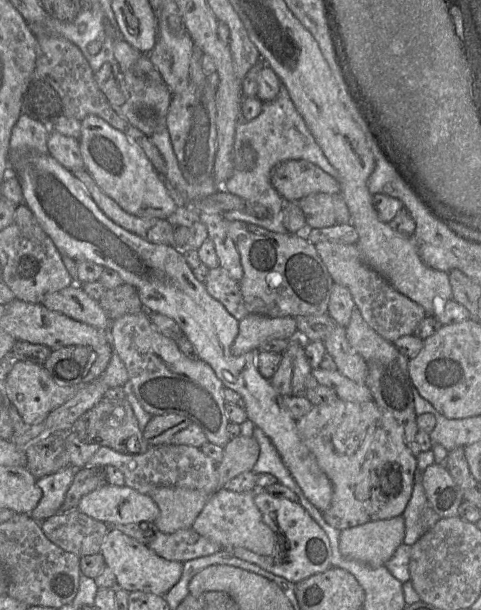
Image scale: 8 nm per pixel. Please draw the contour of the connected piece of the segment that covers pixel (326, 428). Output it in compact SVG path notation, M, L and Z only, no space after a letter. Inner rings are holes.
M337 399L331 404L313 405L306 415L296 420L296 427L302 442L314 455L318 466L327 475L333 487L330 506L322 512L328 524L343 530L403 514L412 496L417 458L407 446L403 427L390 413L383 411L373 400L357 403ZM386 463L398 463L401 467L402 487L394 496L386 495L380 486L380 470Z

